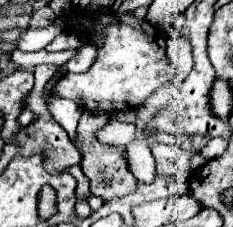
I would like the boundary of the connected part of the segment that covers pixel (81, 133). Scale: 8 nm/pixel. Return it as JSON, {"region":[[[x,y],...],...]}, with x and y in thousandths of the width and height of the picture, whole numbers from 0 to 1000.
{"region":[[[356,489],[348,524],[339,524],[339,559],[330,559],[330,621],[339,621],[339,656],[356,674],[348,744],[356,744],[356,762],[391,797],[391,859],[433,868],[442,885],[476,885],[476,877],[502,877],[502,868],[528,868],[528,859],[562,850],[579,833],[579,815],[588,815],[588,789],[545,744],[545,718],[536,718],[536,692],[528,692],[528,656],[511,656],[494,639],[425,630],[408,612],[408,586],[451,542],[459,542],[459,507],[451,498],[382,498],[382,489]]]}

